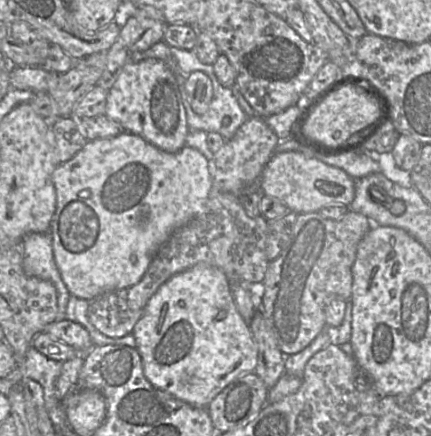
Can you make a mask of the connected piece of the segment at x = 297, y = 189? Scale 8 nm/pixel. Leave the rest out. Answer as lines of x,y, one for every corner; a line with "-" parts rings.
282,151
271,156
263,167
258,182
263,195
280,199
289,211
299,214
318,212
329,204
349,205
355,196
356,179
340,168
301,152

